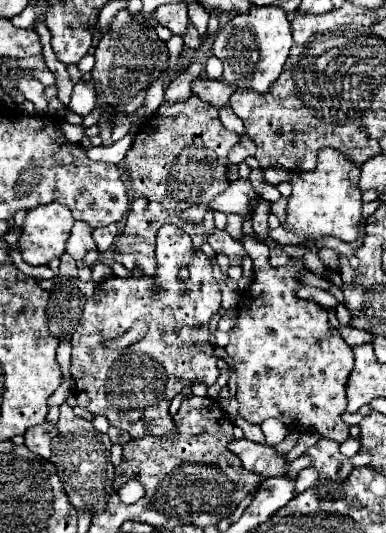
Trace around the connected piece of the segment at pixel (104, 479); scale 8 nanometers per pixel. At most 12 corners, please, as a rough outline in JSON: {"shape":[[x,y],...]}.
{"shape":[[60,404],[52,464],[74,508],[106,508],[110,440]]}

